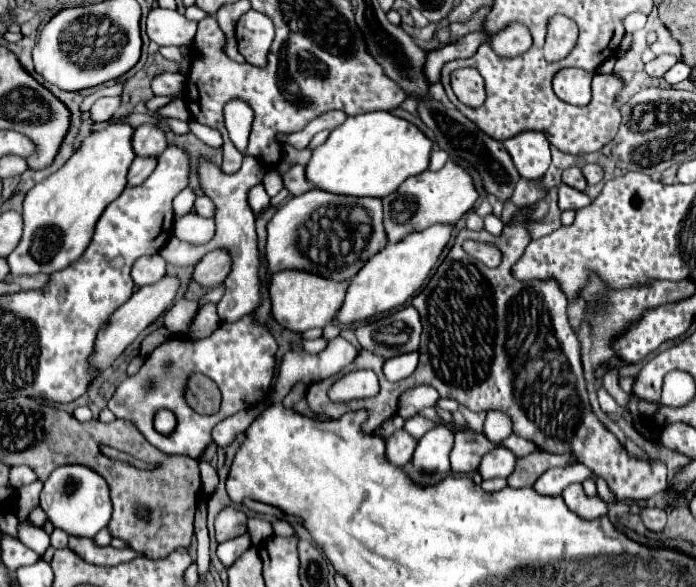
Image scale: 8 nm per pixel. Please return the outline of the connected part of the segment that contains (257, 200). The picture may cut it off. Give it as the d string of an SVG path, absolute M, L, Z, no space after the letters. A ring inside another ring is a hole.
M258 183L258 185L254 185L254 187L250 189L250 193L248 193L248 203L250 203L254 215L258 215L262 209L266 209L266 207L270 205L270 197L268 197L268 193L264 191L264 185L262 185L262 183Z

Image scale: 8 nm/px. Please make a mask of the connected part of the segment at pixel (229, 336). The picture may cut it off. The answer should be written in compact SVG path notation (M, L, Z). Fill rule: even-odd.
M254 313L244 315L234 323L222 323L210 337L192 341L188 337L170 337L166 343L154 349L154 355L146 359L142 369L120 383L114 397L108 401L108 409L118 417L126 419L136 425L136 429L150 441L156 449L166 455L190 455L198 459L204 449L212 443L212 429L226 417L248 409L248 405L260 403L274 377L274 363L276 363L278 345L270 331L256 319ZM202 373L218 383L222 405L220 411L214 415L198 415L184 399L184 381L194 375ZM158 409L170 409L176 419L176 431L172 435L160 435L154 429L154 413Z

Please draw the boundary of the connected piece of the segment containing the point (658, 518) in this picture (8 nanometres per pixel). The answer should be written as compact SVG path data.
M638 507L638 513L642 515L642 521L646 525L646 529L650 531L660 531L664 525L666 525L666 515L664 515L664 509L640 509Z

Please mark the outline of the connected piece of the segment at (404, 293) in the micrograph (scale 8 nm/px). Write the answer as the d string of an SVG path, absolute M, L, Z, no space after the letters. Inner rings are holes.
M432 225L420 233L410 233L408 237L404 237L404 241L388 243L350 281L346 299L338 311L338 321L348 325L348 323L364 321L376 313L384 313L384 311L404 305L420 289L424 279L436 265L438 257L442 255L444 247L448 245L452 237L452 229L454 225Z

